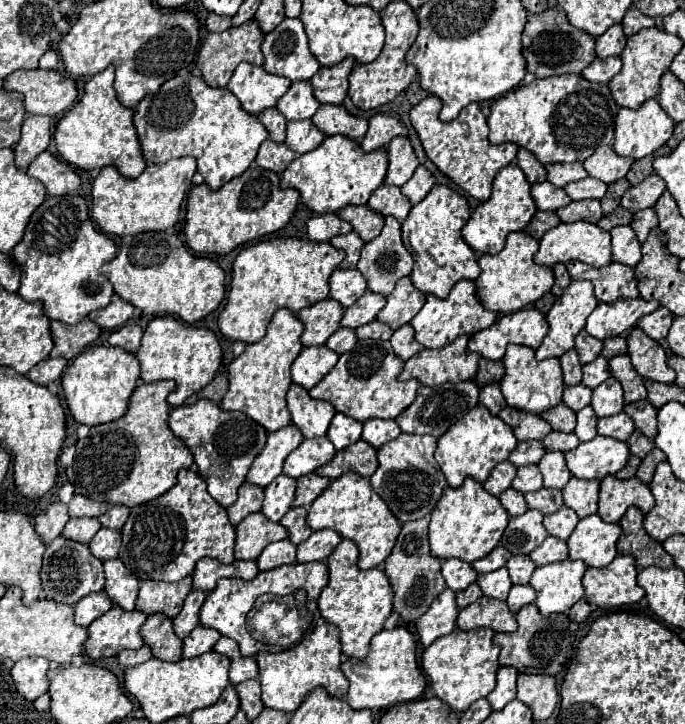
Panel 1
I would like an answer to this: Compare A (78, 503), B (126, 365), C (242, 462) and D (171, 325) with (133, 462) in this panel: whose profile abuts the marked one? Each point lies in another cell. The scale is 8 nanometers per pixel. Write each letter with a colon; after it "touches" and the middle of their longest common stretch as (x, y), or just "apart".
A: touches (94, 499)
B: touches (120, 416)
C: touches (179, 438)
D: touches (170, 390)

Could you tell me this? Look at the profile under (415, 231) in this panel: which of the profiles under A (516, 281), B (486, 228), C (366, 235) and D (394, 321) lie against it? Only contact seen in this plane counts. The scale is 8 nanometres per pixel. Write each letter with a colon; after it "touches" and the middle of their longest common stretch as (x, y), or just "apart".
A: touches (479, 268)
B: touches (463, 237)
C: apart
D: touches (415, 286)

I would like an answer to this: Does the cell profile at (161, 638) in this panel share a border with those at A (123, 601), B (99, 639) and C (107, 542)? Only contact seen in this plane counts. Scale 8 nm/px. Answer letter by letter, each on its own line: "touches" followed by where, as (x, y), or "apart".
A: apart
B: touches (139, 631)
C: apart

